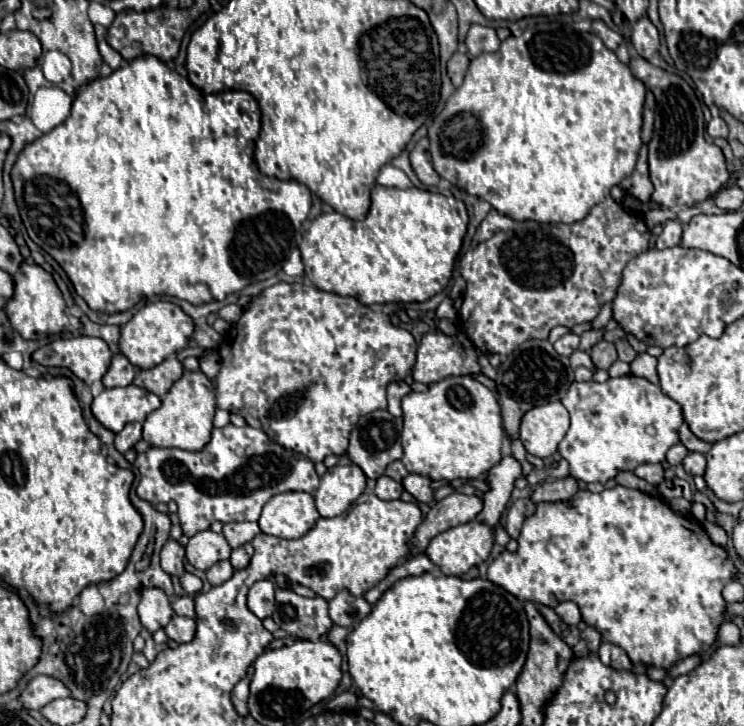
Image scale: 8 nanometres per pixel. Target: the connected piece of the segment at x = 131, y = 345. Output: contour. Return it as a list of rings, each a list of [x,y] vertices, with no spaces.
[[[153,302],[153,304],[145,304],[125,326],[121,326],[119,348],[121,348],[121,354],[129,358],[131,364],[147,370],[161,364],[171,354],[187,348],[191,344],[193,332],[195,332],[193,318],[187,316],[177,304]]]

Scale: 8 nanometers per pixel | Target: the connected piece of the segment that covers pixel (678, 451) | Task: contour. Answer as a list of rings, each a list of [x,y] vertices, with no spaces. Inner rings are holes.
[[[675,444],[675,446],[667,452],[667,462],[669,462],[671,466],[679,466],[681,460],[683,460],[687,454],[689,454],[689,450],[687,450],[683,444]]]

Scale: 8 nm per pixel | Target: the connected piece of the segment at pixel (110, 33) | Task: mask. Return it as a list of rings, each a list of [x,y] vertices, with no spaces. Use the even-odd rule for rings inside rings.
[[[159,6],[155,10],[147,12],[135,12],[135,10],[125,10],[119,12],[107,30],[107,44],[117,50],[125,60],[133,60],[145,54],[153,54],[163,62],[173,60],[179,54],[179,46],[183,40],[183,34],[187,30],[187,14],[181,8],[169,8],[169,6]]]

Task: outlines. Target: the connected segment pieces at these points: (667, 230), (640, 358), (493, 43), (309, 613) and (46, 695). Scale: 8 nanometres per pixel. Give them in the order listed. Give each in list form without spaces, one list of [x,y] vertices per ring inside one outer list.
[[[669,220],[669,222],[665,222],[665,226],[663,226],[663,232],[657,236],[655,246],[657,246],[657,248],[677,246],[677,244],[681,242],[681,234],[683,234],[681,224],[675,222],[675,220]]]
[[[647,352],[640,353],[630,363],[631,374],[641,378],[647,378],[653,384],[658,384],[657,363],[658,359],[649,355]]]
[[[473,24],[469,28],[469,34],[465,38],[465,44],[469,48],[469,54],[473,58],[477,58],[479,54],[485,54],[485,52],[497,52],[499,48],[499,38],[497,38],[497,32],[495,28],[489,28],[489,26],[479,26],[479,24]]]
[[[279,588],[275,600],[273,620],[293,638],[319,640],[333,626],[327,612],[327,602],[321,596],[305,598]]]
[[[35,676],[21,694],[21,700],[27,710],[41,710],[45,704],[57,698],[69,696],[69,688],[53,676]]]

